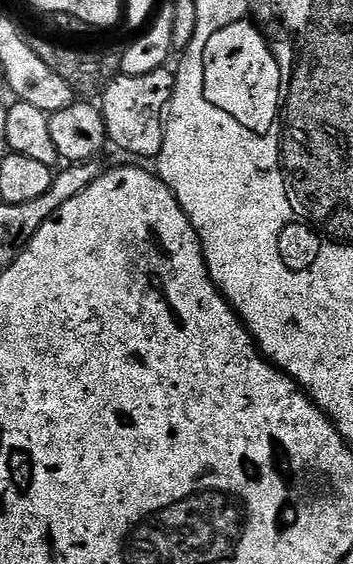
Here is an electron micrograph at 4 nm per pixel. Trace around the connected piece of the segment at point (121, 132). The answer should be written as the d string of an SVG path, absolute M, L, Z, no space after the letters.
M164 67L149 75L122 75L110 81L101 94L101 112L107 128L107 140L131 157L158 158L163 140L167 138L165 118L175 93L175 73Z

